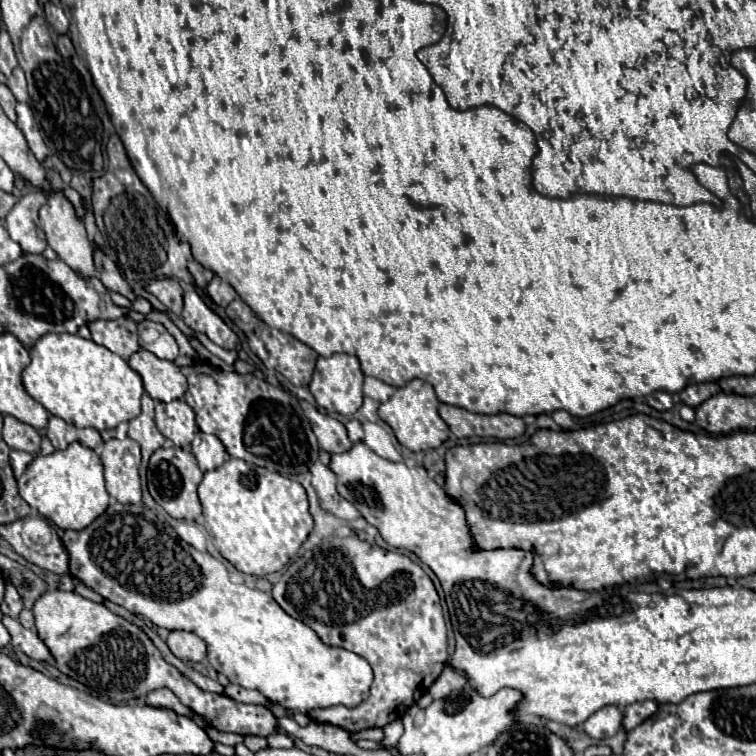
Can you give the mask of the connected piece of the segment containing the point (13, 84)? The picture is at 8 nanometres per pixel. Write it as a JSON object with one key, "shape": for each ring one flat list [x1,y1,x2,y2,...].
{"shape":[[16,67,16,71,8,77,6,85,12,89,14,97,18,101,26,101,28,99,28,91,26,91,26,79,24,79,24,71,20,71,20,67]]}

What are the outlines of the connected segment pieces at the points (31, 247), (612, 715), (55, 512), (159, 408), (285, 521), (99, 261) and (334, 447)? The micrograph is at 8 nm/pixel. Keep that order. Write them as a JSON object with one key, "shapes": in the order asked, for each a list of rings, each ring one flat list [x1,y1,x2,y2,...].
{"shapes":[[[30,191,12,207,6,215,6,229,10,237,22,247,24,253,42,253,46,247,46,235,36,225,38,209,44,205,44,195]],[[602,707,594,715,590,715,584,723,584,731,594,741,604,741,620,729,620,709,618,707]],[[78,441,70,443,64,451,54,451,52,455,36,455,24,475,18,479,20,497,42,513,44,519,52,521,60,529,80,531,102,515,108,507,108,491,104,487,100,457]],[[176,399,176,401,170,401,170,403,156,401,156,427,176,447,188,447,192,443,194,435,196,435,196,429,198,429,196,421,194,421,194,411,184,399]],[[230,457,222,467,204,473,202,483,198,485,198,497,202,503,204,527,210,533,214,547,224,559,228,559,238,571,246,575,264,577,268,573,280,571,298,553,300,545,314,527,312,515,308,511,308,497,300,483,264,467,250,465,242,459]],[[96,245,96,251,94,251,94,267,96,267,96,273,98,273,98,267,100,267,100,281,106,285,106,289,110,291,116,291,124,297,128,297,130,301,136,299,136,295,132,293,130,285,124,281,124,277,120,275,116,263,102,253,102,249]],[[300,401,300,407,304,411,304,415,308,417,314,435,318,437,318,443,324,451,328,453,342,453,348,451,352,447,348,433,344,431,344,425,332,417,328,417,326,413,320,413,314,405,310,405,308,401]]]}

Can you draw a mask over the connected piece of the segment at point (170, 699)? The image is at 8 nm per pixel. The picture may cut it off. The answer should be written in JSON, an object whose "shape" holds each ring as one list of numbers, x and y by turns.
{"shape":[[168,689,150,691,150,693,146,695,146,703,148,703,150,707,172,709,174,713,178,713,178,715,184,715,184,717,192,717,192,715,194,715,194,713,192,713,188,707,184,707,184,705,180,703,180,699,176,699,176,695,172,695,172,691,168,691]]}

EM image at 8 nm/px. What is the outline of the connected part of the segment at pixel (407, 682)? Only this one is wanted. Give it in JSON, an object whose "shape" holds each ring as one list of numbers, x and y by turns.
{"shape":[[350,535,350,537,332,537,332,541,324,541,322,545,314,547,312,551,306,551,298,561,294,561,286,573,282,573,280,581,272,587,272,597,274,601,294,619,300,619,304,625,308,625,310,629,316,631,316,635,320,637,320,641,324,645,330,645,330,647,342,647,346,651,352,651,356,655,360,655,362,659,366,659,374,671,374,679,372,679,372,685,370,685,370,697,364,699,360,705,356,707,344,707,344,705,336,705,336,707,326,707,326,709,312,709,308,715,312,721,318,721,318,723,330,723,330,725,336,725,336,727,342,727,346,729,348,733,358,733,358,731,364,731,364,729,370,729,370,727,384,727,388,723,392,723,392,719,400,719,404,715,404,711,414,705,428,689,430,685,438,679,438,675,442,673,442,669,446,667,448,663,448,643,446,643,446,625,444,625,444,617,442,617,442,605,440,605,440,597,434,589,434,583,432,579,422,571,420,565,416,565,414,561,410,561,406,555,398,553,398,551,390,551,390,549,382,549,378,545,370,545,366,541,360,541,356,535]]}

